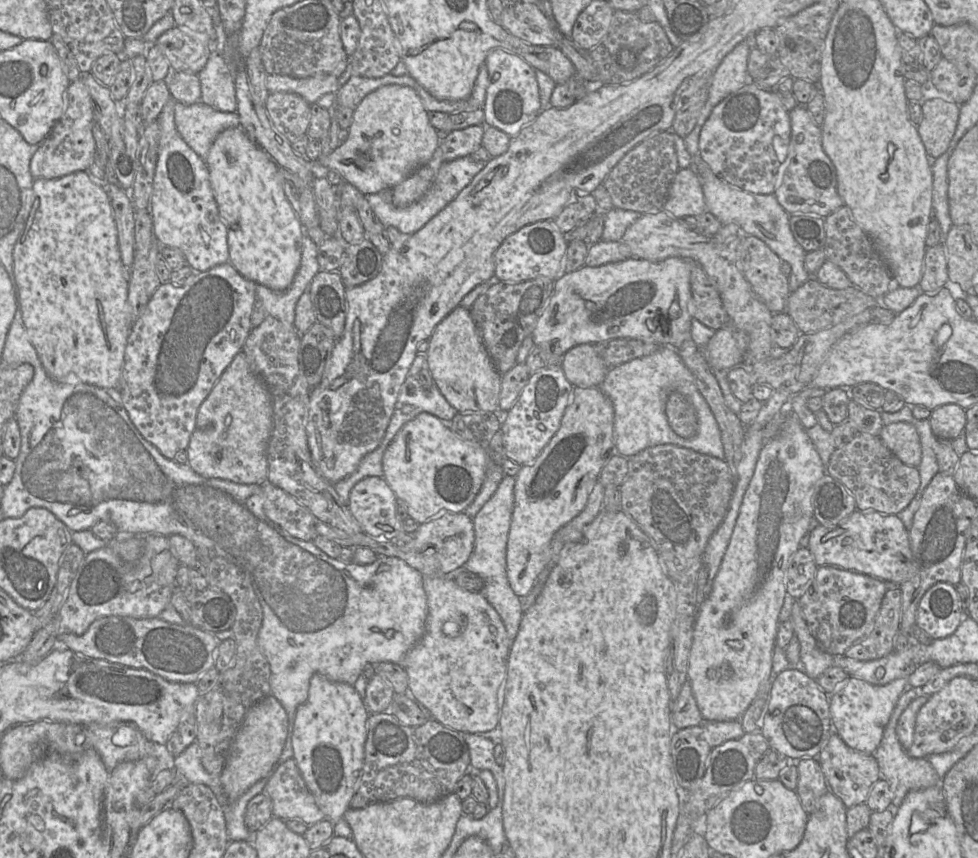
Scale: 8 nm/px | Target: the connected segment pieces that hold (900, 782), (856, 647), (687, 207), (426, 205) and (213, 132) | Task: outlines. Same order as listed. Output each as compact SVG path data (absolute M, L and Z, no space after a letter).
M910 687L901 694L892 711L889 722L884 729L882 739L873 753L879 767L881 778L885 779L890 785L892 792L892 809L896 809L902 804L908 792L916 789L928 788L939 784L941 780L926 758L914 758L908 755L907 751L901 746L896 735L896 725L900 715L918 694L919 691L917 689Z
M899 588L886 590L871 629L862 639L852 644L844 656L868 661L892 652L894 637L900 629L901 601Z
M692 168L679 169L669 188L663 210L676 219L696 217L707 211L699 177Z
M469 155L457 158L450 162L444 162L431 188L419 200L407 207L399 208L392 203L391 191L384 191L376 194L365 195L366 200L379 219L386 227L394 227L400 233L412 235L422 229L432 218L442 211L464 188L466 188L473 178L485 167L487 162L475 161Z
M202 101L192 105L175 102L175 125L182 139L205 160L216 137L226 129L240 126L240 118L237 112L221 112Z

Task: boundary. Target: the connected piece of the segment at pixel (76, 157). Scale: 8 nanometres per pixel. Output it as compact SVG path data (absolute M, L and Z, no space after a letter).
M78 78L70 83L66 92L66 109L53 126L50 133L37 146L30 161L30 171L34 179L54 179L76 171L86 171L93 162L95 140L92 133L94 112L89 91Z

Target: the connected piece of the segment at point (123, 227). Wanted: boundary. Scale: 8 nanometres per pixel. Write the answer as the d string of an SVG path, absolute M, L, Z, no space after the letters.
M107 183L104 187L112 207L122 264L130 270L134 261L134 207L121 186Z

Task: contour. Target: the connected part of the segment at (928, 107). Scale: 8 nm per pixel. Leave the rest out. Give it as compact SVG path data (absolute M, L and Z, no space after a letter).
M941 96L929 99L922 104L923 119L917 129L930 157L937 158L948 149L957 128L959 112L960 105Z

